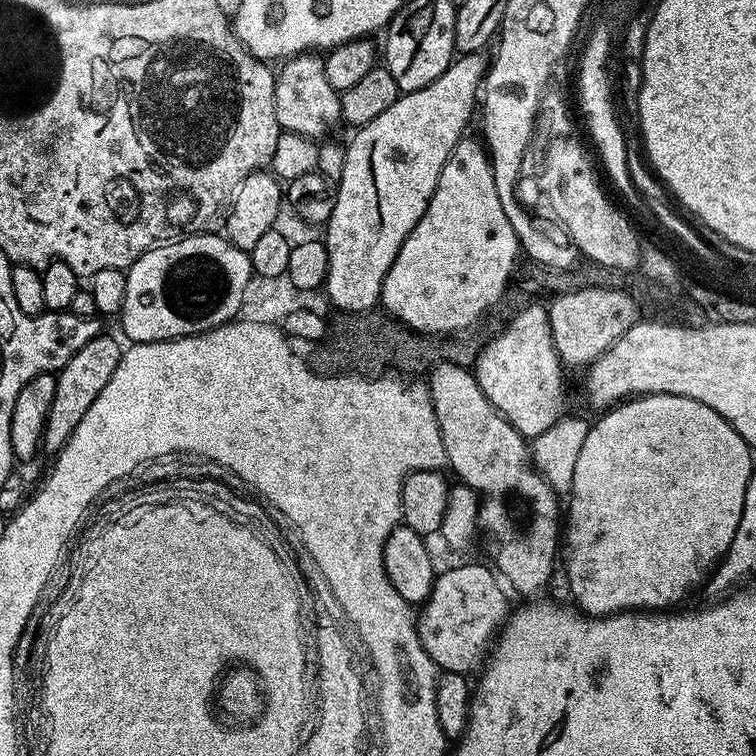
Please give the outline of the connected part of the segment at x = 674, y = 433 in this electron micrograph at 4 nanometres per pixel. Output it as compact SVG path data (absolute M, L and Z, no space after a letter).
M674 394L643 395L629 398L605 411L597 424L593 423L586 434L586 443L578 454L578 463L574 466L572 491L566 500L566 523L562 528L562 568L568 575L568 588L576 599L575 607L586 616L614 616L618 612L633 610L668 610L676 604L691 588L709 579L710 573L723 561L730 542L738 530L742 518L742 506L746 502L746 486L754 475L752 468L753 449L744 439L723 420L717 412L710 410L694 398L675 396Z

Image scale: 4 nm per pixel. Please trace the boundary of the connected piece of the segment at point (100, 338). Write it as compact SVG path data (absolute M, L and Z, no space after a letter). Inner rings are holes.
M101 334L86 342L86 346L82 346L82 350L78 350L78 354L74 354L70 362L66 362L66 366L60 369L56 376L54 406L50 406L50 414L44 427L42 448L45 453L47 451L52 452L51 454L59 453L70 438L70 434L74 434L74 426L82 422L86 410L90 410L90 405L94 403L94 398L102 394L102 386L110 382L110 374L118 370L121 351L122 344L119 344L114 337Z

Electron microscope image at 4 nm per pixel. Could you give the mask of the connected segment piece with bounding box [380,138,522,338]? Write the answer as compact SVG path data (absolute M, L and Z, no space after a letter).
M465 138L456 143L426 214L402 242L380 291L380 304L387 315L432 338L467 333L464 331L478 323L484 312L497 307L513 283L516 259L522 256L514 226L502 214L502 202L494 190L492 162L485 145L476 140Z

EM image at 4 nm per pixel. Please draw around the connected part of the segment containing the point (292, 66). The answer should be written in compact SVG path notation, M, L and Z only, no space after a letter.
M304 52L301 56L289 56L279 68L275 73L274 102L281 129L309 138L327 137L327 132L335 124L341 123L340 93L334 90L334 86L330 86L330 82L326 82L323 59L319 55Z

